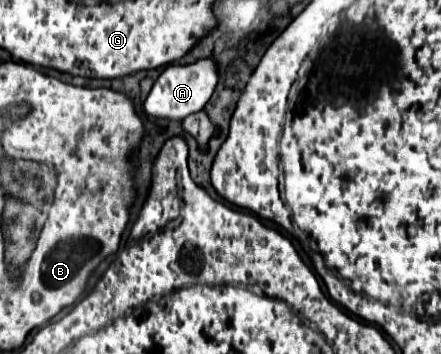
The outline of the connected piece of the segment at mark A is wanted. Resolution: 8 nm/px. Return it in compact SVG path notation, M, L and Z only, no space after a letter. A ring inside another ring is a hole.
M197 60L193 64L185 66L167 66L165 72L157 78L153 84L149 96L147 96L147 114L153 118L165 118L165 120L183 120L189 114L195 114L203 110L203 106L209 102L213 90L217 84L217 66L213 60Z

